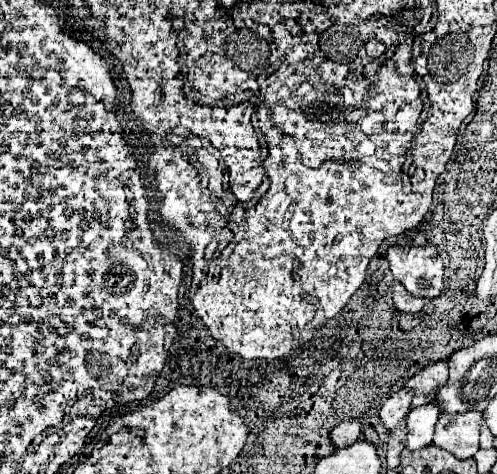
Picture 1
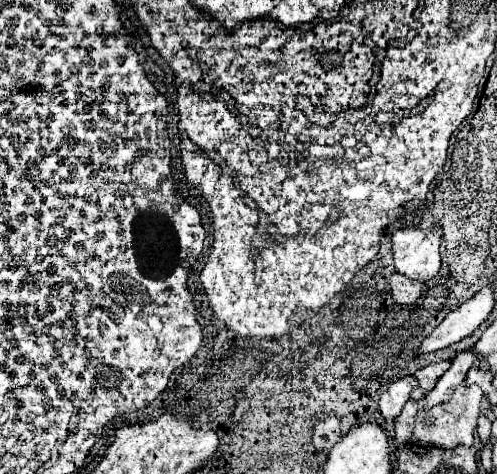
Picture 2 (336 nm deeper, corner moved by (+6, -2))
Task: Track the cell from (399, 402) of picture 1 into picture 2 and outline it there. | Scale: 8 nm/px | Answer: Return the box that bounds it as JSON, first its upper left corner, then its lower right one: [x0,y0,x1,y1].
[379,376,417,418]

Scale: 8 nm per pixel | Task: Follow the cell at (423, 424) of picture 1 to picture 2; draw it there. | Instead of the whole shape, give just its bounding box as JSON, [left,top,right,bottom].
[423,350,479,408]

